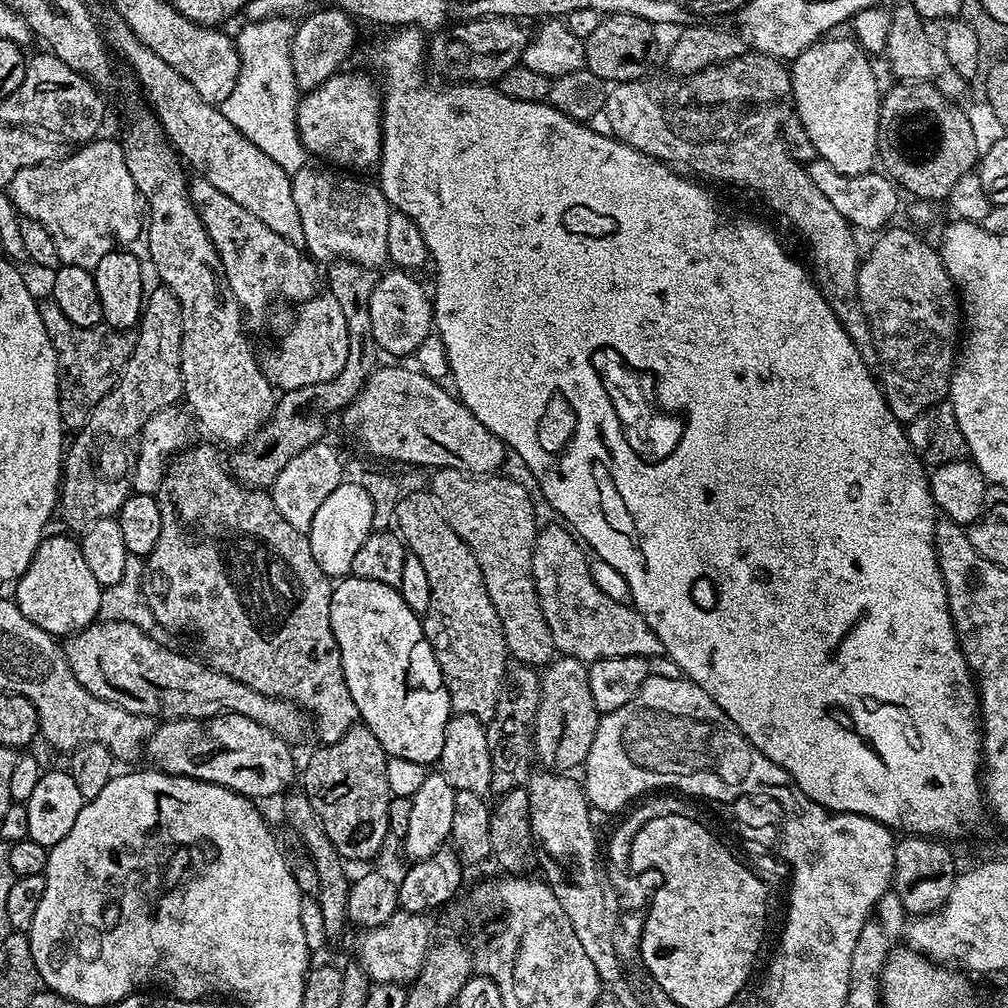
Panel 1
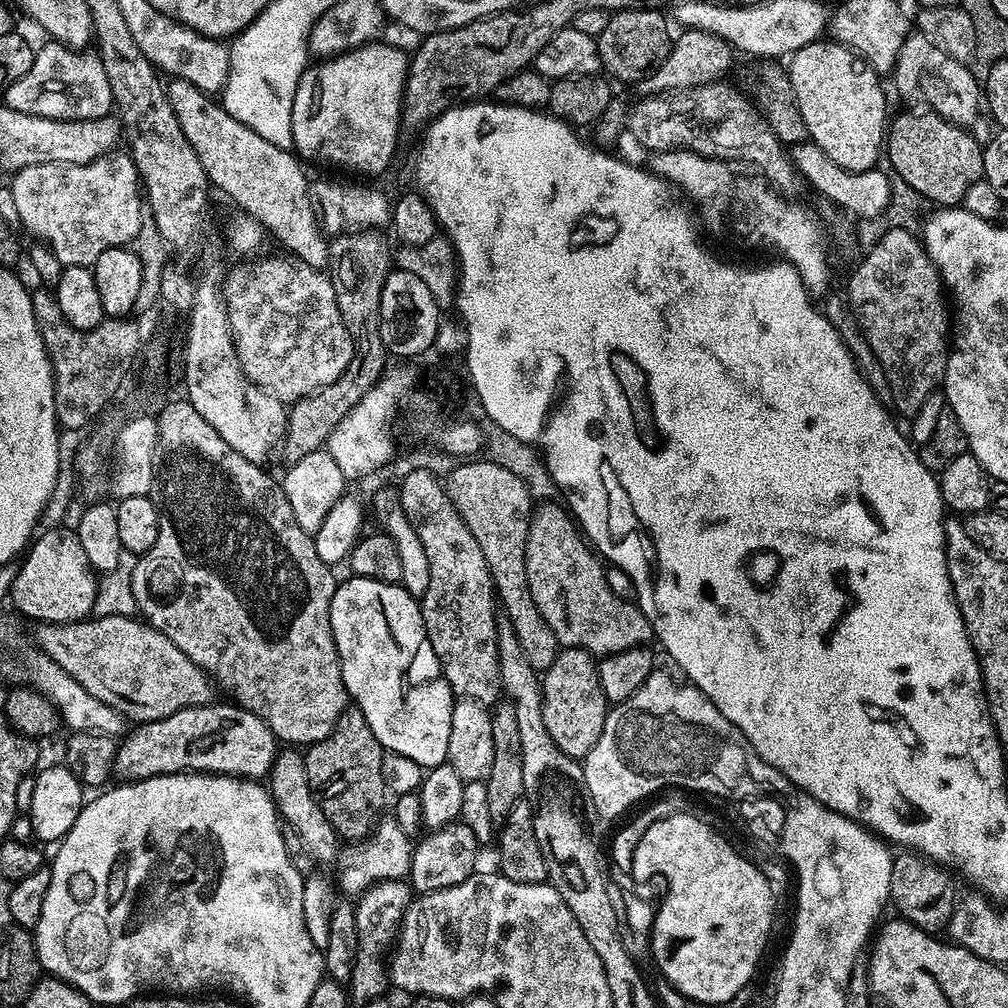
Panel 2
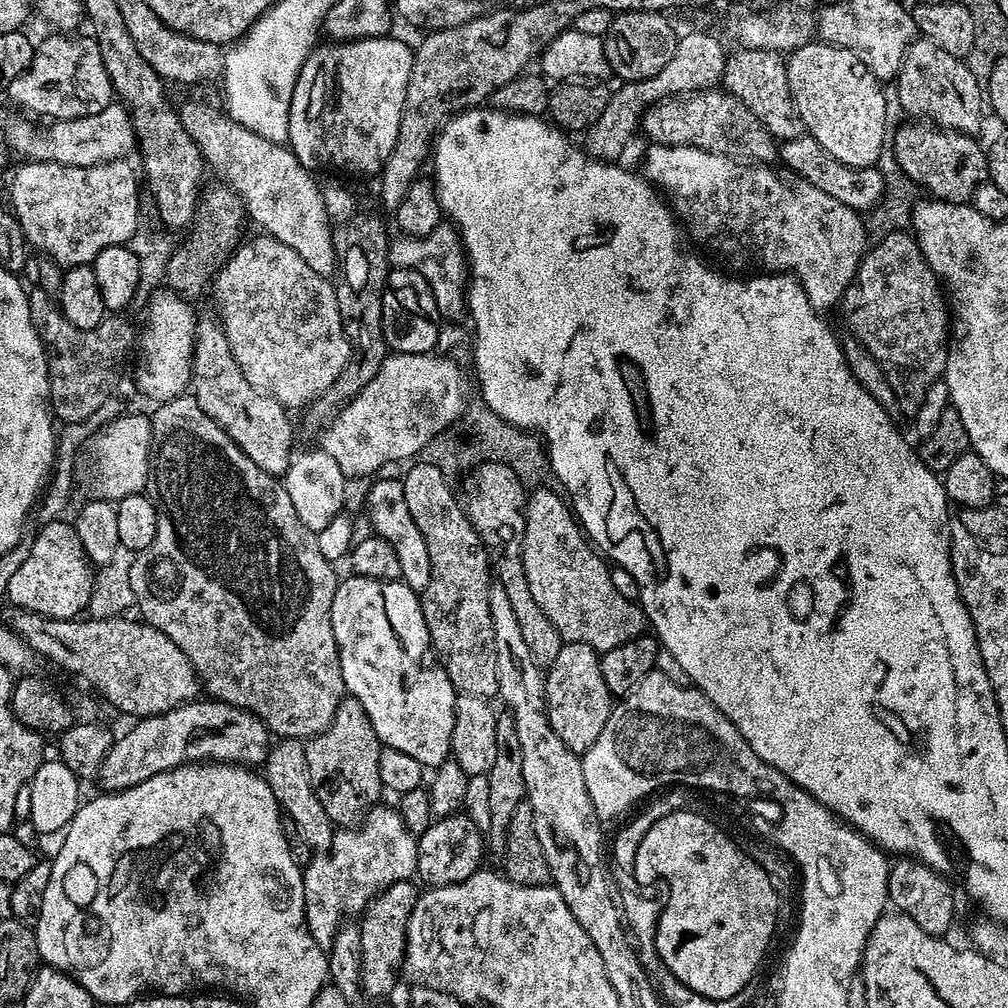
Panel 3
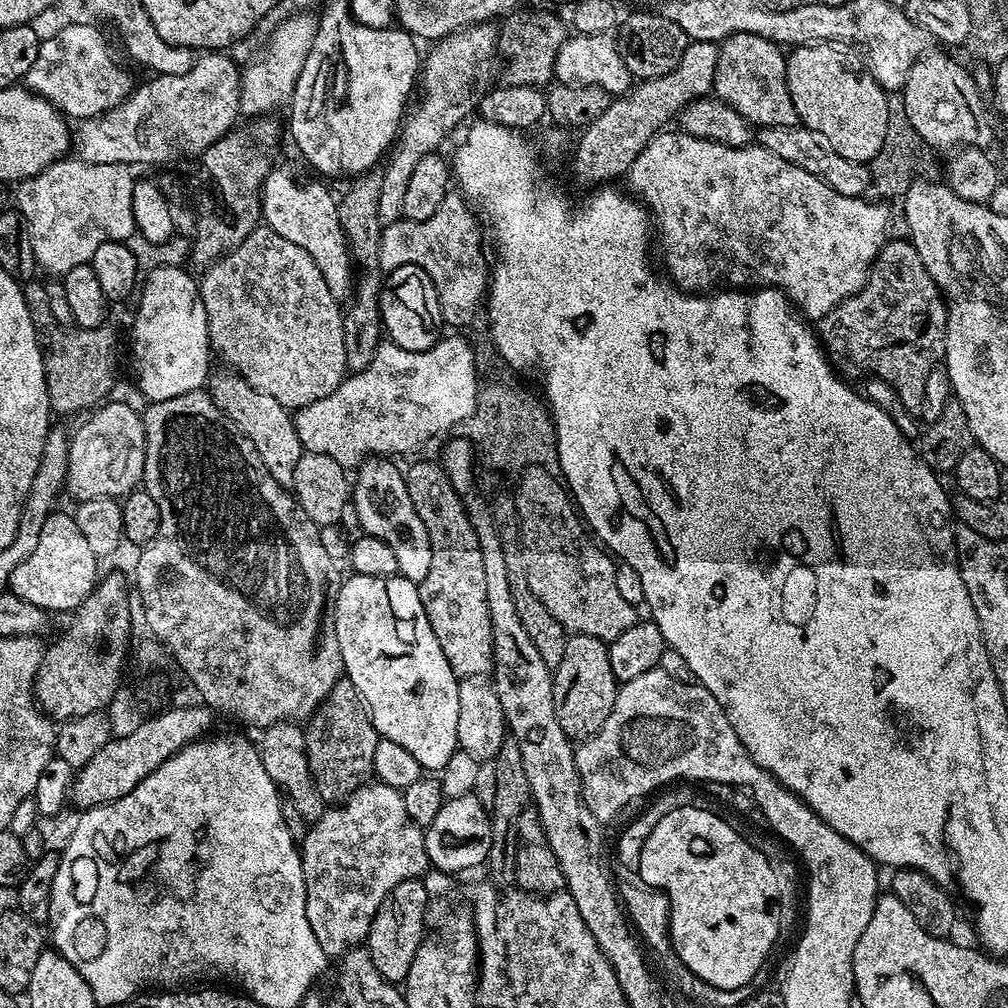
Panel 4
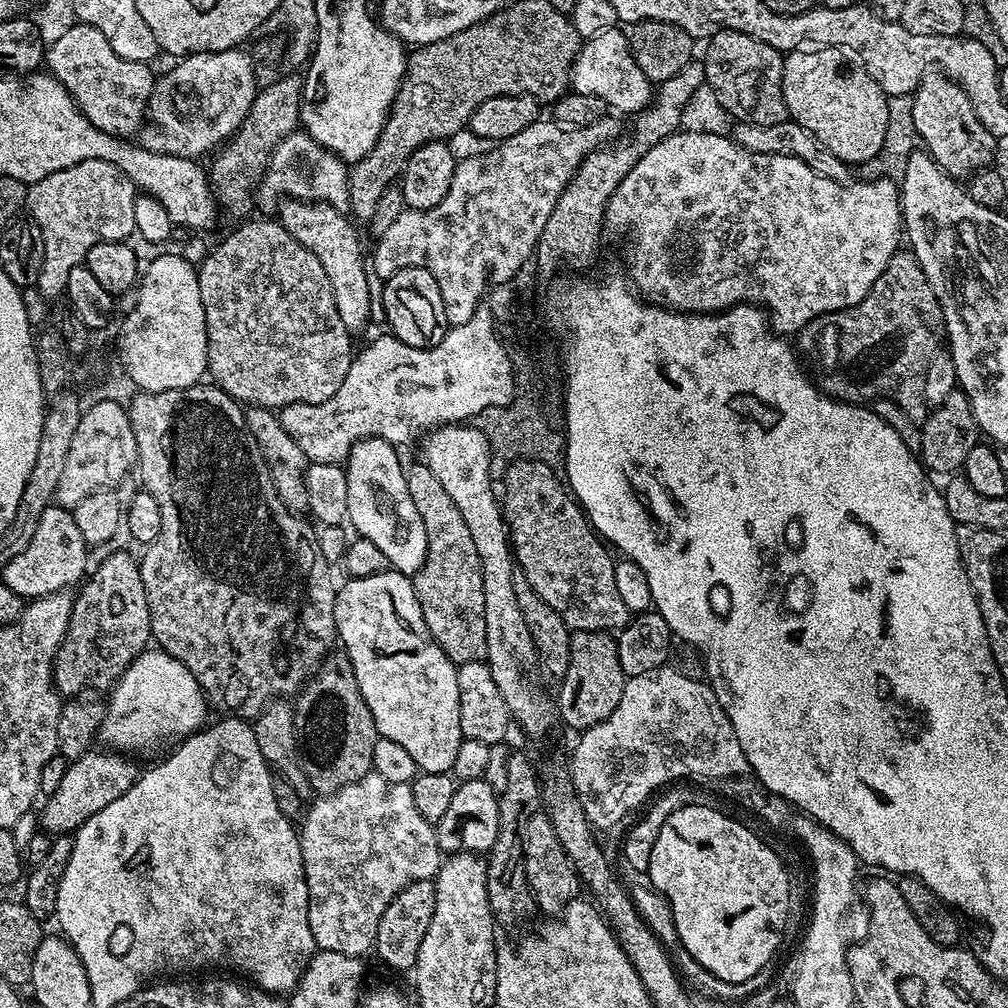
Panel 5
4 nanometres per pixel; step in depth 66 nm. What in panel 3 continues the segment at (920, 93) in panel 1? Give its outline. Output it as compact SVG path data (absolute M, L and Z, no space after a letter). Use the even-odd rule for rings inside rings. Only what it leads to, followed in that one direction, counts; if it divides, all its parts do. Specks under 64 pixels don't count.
M904 122L895 129L893 136L896 137L893 140L891 137L890 149L897 158L898 166L916 186L921 189L924 187L929 197L945 200L951 204L966 204L971 201L974 190L978 190L989 179L988 153L985 145L982 146L976 141L975 135L967 132L950 132L939 126L929 126L924 122Z

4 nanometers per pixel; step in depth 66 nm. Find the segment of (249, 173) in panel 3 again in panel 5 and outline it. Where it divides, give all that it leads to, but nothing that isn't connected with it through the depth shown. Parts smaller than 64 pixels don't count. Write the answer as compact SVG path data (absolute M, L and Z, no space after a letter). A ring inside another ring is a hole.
M288 198L279 205L278 222L293 238L302 242L302 246L306 246L318 262L322 262L322 270L326 270L326 278L330 278L330 290L334 294L334 306L338 306L338 318L342 318L342 326L346 326L350 333L359 334L372 316L372 288L368 285L370 272L366 267L366 248L364 252L360 245L357 225L344 214L341 209L329 204Z

